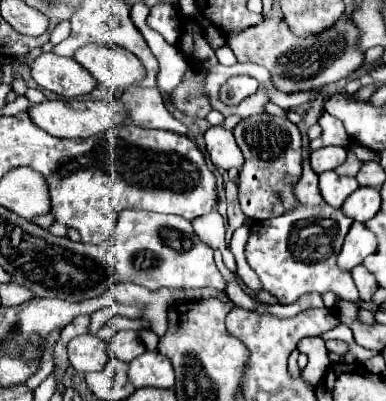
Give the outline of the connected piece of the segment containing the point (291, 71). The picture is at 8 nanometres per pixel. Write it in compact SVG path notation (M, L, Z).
M266 16L256 26L226 34L226 46L236 54L238 62L254 62L268 68L272 74L272 84L286 94L318 90L326 84L334 84L348 78L364 62L364 54L360 54L360 30L356 30L346 16L342 16L328 30L312 34L312 38L296 38L288 30L284 18Z

